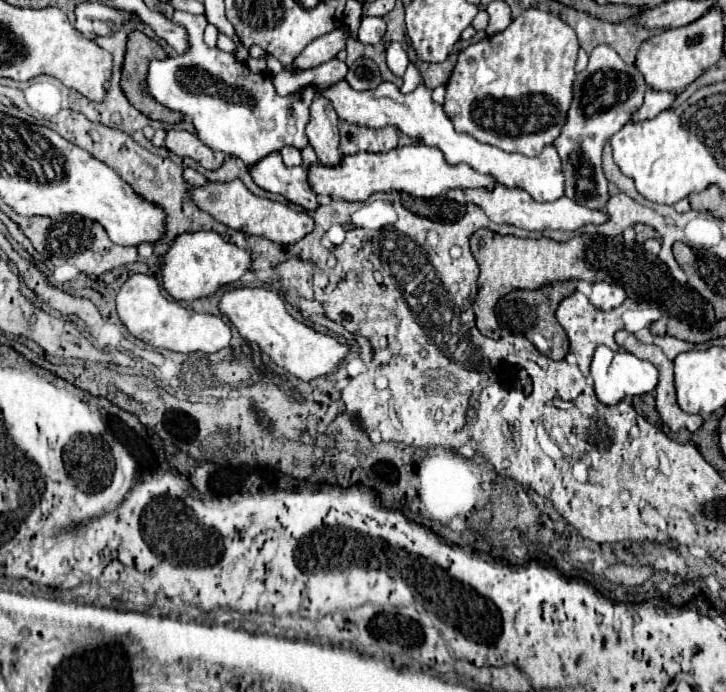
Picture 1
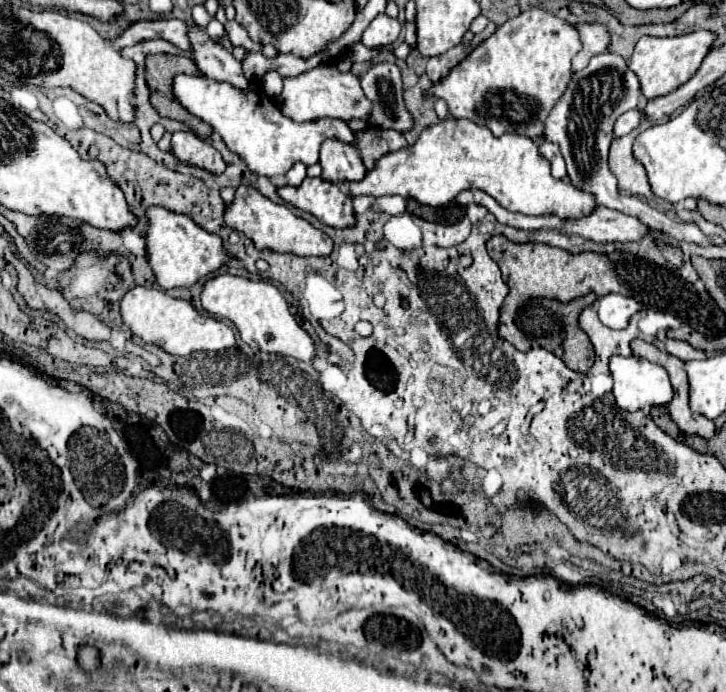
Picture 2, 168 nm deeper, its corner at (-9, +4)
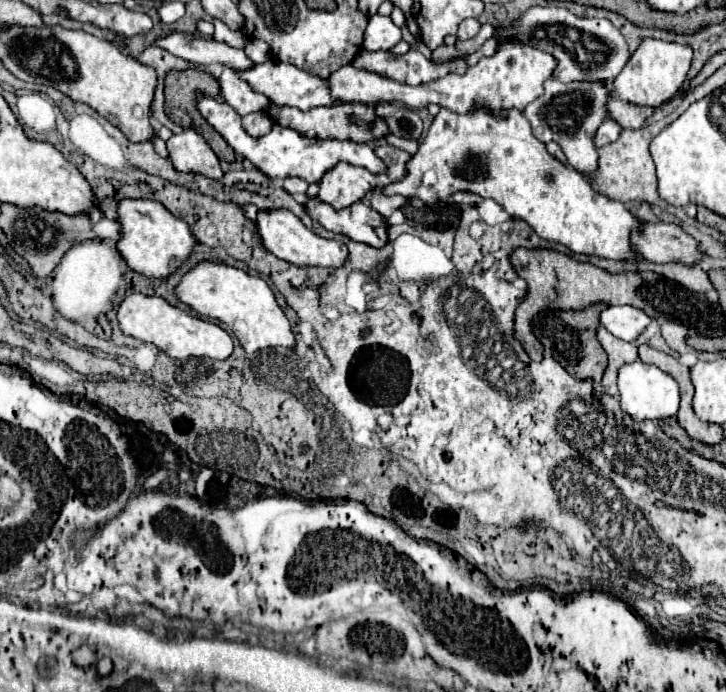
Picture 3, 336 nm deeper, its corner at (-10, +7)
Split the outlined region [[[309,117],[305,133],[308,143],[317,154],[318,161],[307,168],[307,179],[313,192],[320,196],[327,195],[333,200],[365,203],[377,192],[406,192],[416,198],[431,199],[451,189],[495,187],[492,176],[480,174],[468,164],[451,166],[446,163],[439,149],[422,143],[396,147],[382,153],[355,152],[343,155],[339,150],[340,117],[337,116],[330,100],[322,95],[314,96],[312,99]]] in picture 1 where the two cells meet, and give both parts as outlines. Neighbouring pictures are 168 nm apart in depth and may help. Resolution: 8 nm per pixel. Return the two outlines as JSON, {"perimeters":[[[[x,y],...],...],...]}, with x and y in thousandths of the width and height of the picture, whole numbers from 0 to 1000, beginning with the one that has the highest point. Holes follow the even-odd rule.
{"perimeters":[[[[444,137],[433,139],[426,155],[426,169],[420,192],[438,233],[448,240],[467,237],[472,224],[467,217],[470,173],[455,145]]],[[[581,207],[545,212],[526,221],[474,223],[467,237],[460,240],[448,240],[435,233],[423,243],[423,259],[431,277],[441,283],[450,282],[459,289],[497,290],[499,293],[519,277],[559,277],[573,286],[594,288],[621,273],[682,270],[678,254],[658,250],[645,237],[621,240],[614,236],[605,215]]]]}

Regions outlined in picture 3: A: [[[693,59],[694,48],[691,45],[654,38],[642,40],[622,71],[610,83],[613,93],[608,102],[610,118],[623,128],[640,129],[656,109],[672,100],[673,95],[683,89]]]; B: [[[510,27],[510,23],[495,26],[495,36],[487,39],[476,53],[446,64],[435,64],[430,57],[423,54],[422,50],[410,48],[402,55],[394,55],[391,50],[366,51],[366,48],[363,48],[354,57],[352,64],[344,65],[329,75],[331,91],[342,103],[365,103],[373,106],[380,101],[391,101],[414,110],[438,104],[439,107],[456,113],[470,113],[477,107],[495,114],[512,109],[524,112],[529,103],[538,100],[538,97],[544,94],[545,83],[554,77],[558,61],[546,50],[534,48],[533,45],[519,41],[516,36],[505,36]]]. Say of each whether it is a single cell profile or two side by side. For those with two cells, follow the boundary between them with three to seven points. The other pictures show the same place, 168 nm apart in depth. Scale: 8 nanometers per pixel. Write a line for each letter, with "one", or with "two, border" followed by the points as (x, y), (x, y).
A: two, border (613, 95), (636, 104), (646, 104), (655, 109)
B: two, border (495, 36), (494, 52), (480, 56), (462, 73), (449, 71), (414, 85), (350, 64)

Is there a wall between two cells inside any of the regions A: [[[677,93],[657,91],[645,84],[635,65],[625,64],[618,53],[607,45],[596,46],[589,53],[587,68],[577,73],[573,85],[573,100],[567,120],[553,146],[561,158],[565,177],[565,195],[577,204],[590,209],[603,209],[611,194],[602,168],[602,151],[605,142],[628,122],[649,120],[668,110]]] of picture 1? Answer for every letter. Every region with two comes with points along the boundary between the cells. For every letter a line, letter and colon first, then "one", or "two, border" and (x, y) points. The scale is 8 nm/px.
A: two, border (647, 87), (643, 95), (643, 102), (630, 117), (631, 120)

